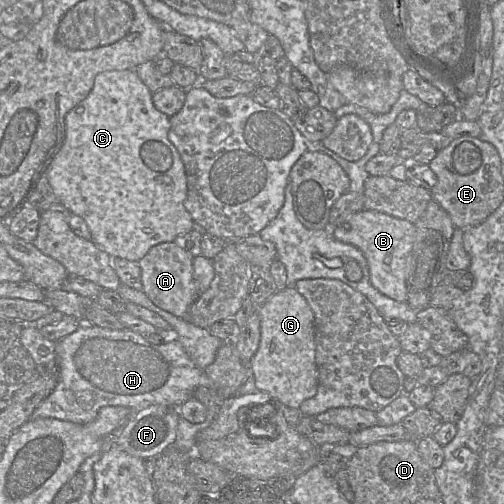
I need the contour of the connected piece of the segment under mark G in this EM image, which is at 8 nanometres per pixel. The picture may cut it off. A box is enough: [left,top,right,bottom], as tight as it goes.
[248,287,318,408]

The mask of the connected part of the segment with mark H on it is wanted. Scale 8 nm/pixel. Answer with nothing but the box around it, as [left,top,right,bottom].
[30,308,223,425]

